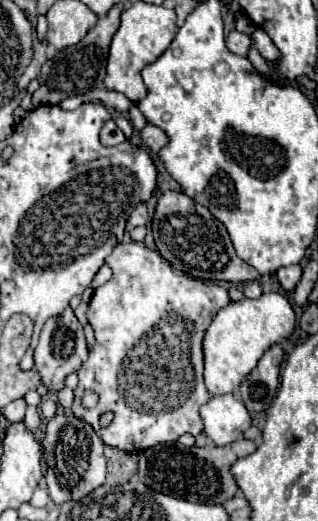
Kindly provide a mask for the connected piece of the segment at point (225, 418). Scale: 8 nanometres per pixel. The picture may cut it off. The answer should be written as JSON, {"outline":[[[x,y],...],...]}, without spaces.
{"outline":[[[234,394],[212,396],[210,402],[200,408],[200,416],[204,420],[204,434],[216,446],[232,444],[252,426],[246,406]]]}

